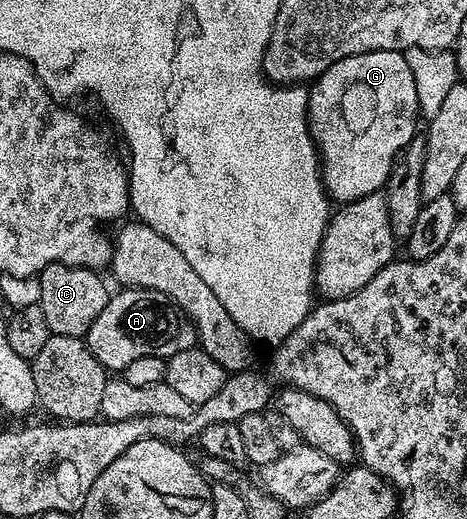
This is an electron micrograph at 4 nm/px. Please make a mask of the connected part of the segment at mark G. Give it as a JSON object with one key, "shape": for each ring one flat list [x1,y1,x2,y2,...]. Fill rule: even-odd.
{"shape":[[370,51,369,53,357,53,326,67,309,87,307,96,307,128,311,130,315,149,319,152,319,162,323,172,323,186,326,187,328,196,340,204,345,204,352,203,355,199,360,199,366,195,382,192,387,186,387,179,391,175,391,168,394,167,396,159,402,155,406,147,411,144,411,139,417,134,418,127,415,126,418,125,419,121,421,122,421,114,418,107,416,82,413,81,413,72,409,69,404,52]]}

